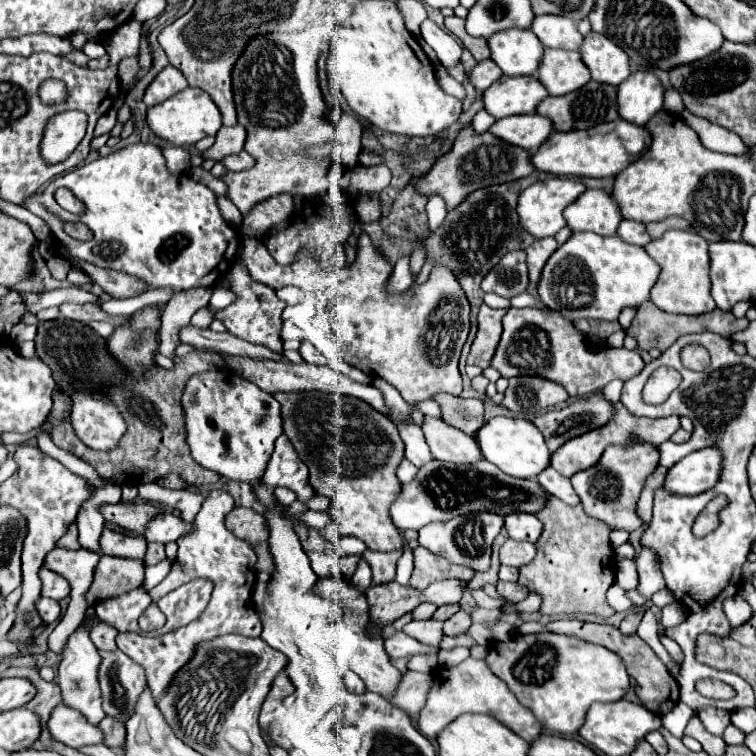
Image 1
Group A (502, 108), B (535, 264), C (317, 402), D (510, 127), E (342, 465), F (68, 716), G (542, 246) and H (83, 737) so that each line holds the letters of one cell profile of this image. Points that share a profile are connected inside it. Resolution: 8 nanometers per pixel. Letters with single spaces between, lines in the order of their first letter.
A
B G
C E
D
F H

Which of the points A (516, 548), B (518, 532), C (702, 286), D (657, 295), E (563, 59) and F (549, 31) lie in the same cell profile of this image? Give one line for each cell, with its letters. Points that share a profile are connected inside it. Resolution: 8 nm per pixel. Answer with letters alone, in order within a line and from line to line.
A
B
C D
E
F

